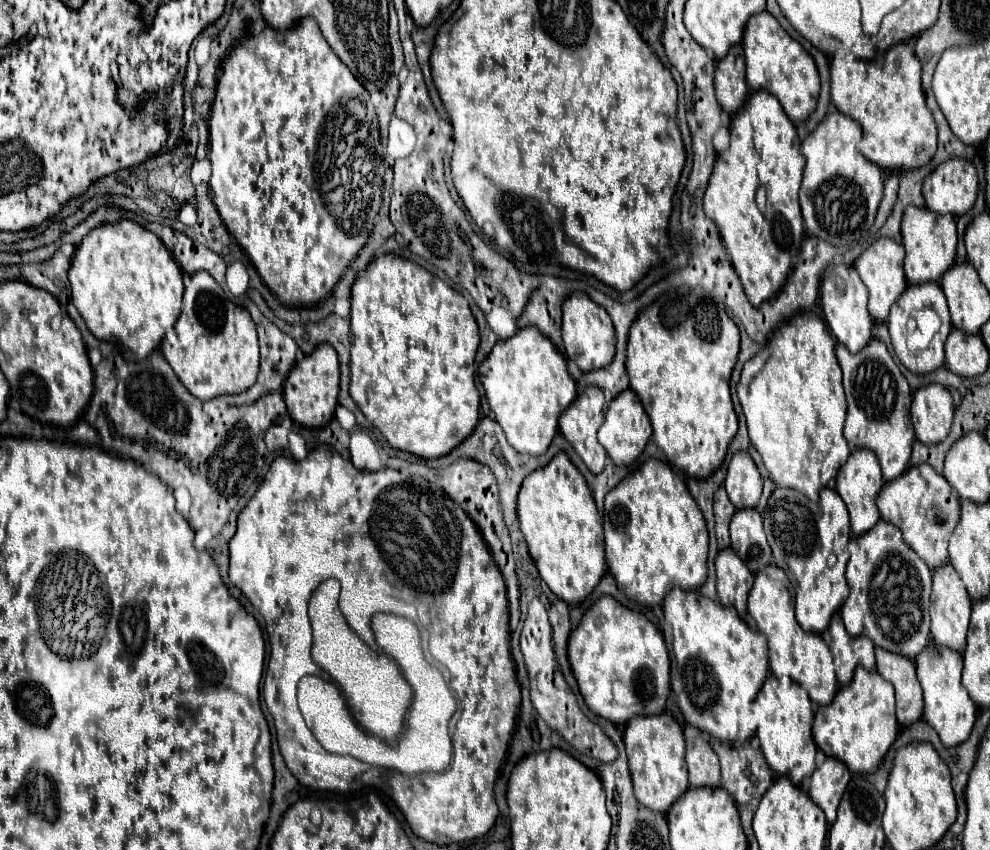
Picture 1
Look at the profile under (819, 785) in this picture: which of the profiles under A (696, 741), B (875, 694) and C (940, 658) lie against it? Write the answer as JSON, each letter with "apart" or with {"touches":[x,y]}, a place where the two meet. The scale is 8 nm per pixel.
{"A":"apart","B":{"touches":[842,762]},"C":"apart"}

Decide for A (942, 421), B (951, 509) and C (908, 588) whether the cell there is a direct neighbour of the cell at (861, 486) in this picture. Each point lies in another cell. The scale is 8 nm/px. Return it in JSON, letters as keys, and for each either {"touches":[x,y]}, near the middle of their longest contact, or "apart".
{"A":"apart","B":{"touches":[876,499]},"C":{"touches":[867,531]}}

